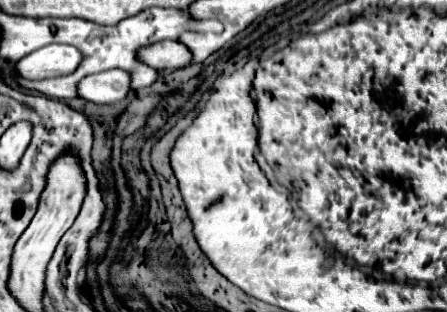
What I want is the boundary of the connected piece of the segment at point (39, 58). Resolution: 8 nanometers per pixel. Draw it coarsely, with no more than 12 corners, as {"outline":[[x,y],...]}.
{"outline":[[52,43],[18,61],[24,79],[74,73],[82,53]]}

